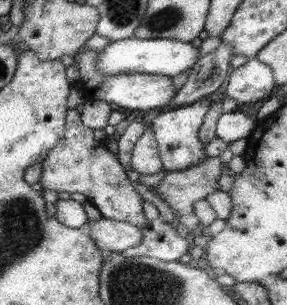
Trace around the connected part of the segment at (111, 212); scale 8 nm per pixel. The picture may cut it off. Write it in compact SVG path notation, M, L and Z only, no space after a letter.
M79 109L67 110L62 139L44 157L40 166L40 194L44 190L79 192L108 220L127 222L139 228L147 224L142 213L142 198L130 185L117 155L108 151L102 139L96 138L94 131L81 123Z

